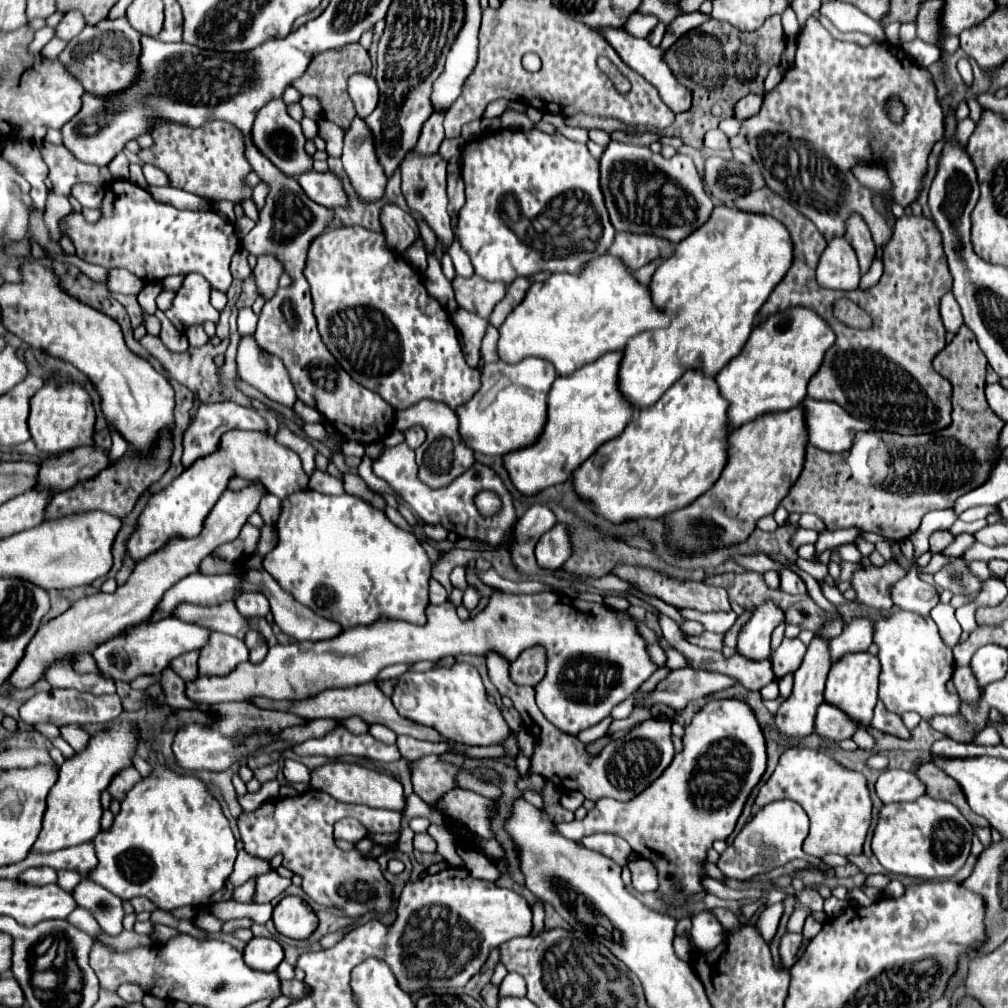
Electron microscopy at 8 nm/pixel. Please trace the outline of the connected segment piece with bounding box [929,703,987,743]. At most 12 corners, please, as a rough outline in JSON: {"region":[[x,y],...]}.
{"region":[[965,703],[955,717],[933,715],[929,725],[947,737],[969,743],[987,721],[975,721]]}

